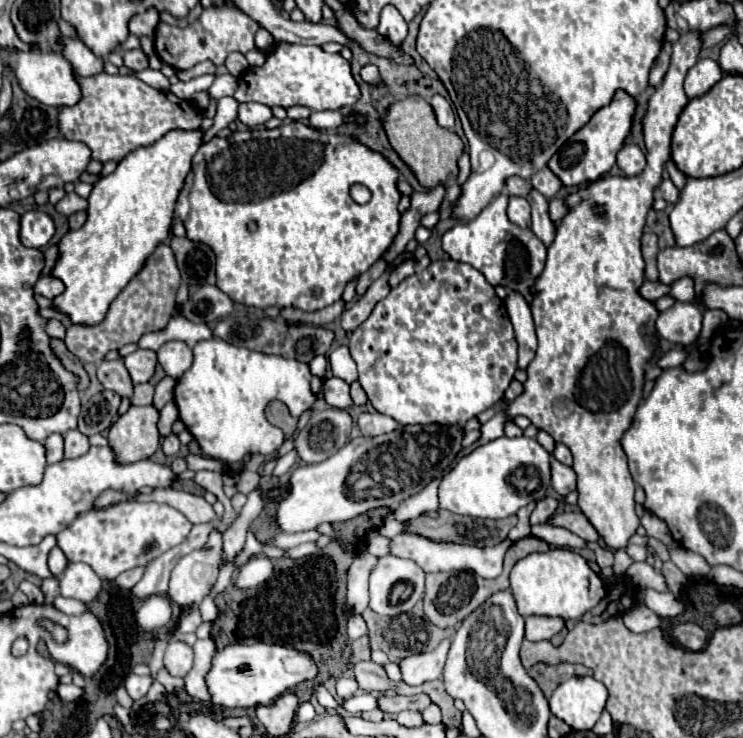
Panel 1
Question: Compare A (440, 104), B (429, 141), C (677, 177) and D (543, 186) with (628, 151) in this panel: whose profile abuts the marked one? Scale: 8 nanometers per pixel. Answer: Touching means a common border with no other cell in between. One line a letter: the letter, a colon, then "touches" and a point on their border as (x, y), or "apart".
A: apart
B: apart
C: apart
D: apart

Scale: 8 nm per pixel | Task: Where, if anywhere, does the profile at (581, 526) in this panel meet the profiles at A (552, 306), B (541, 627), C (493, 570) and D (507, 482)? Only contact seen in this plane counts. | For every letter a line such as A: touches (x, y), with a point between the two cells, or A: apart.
A: touches (589, 521)
B: apart
C: apart
D: apart

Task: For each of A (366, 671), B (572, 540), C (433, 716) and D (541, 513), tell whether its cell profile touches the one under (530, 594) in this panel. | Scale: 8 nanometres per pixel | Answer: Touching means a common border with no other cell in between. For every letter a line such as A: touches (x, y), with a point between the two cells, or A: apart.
A: apart
B: touches (565, 547)
C: apart
D: apart

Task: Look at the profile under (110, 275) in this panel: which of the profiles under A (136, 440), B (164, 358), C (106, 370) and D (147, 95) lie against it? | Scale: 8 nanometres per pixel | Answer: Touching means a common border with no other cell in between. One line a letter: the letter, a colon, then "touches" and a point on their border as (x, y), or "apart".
A: apart
B: apart
C: apart
D: touches (157, 139)

